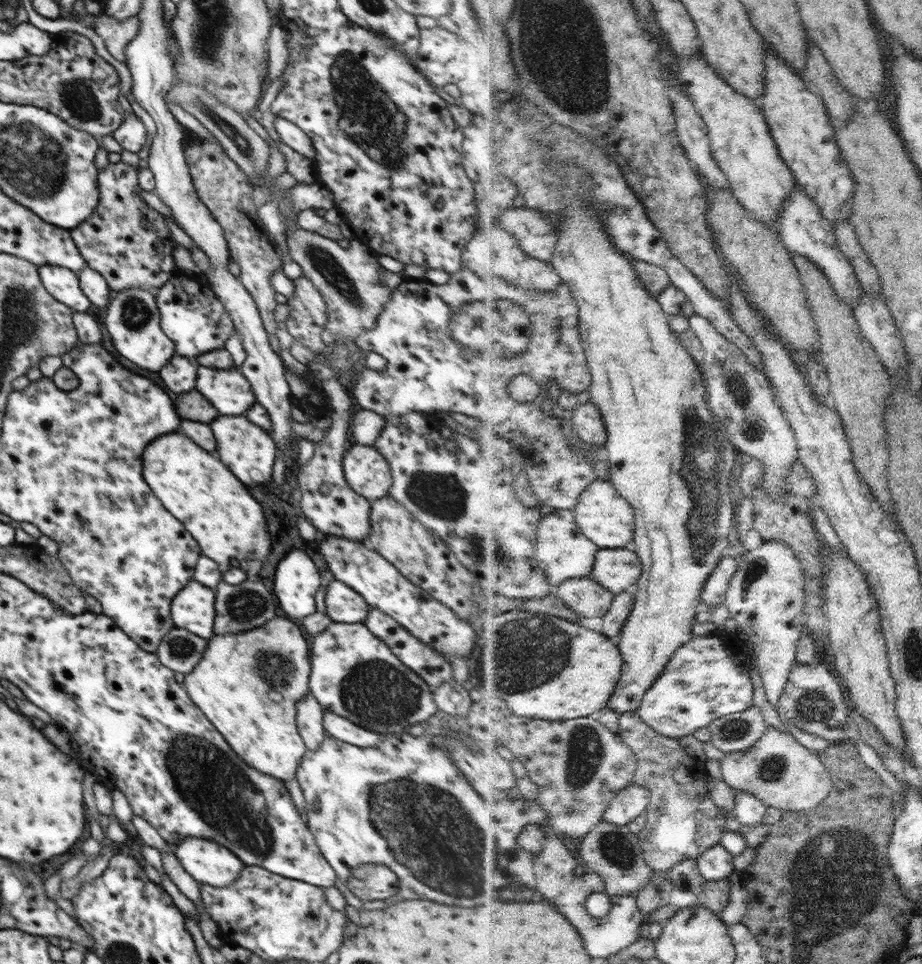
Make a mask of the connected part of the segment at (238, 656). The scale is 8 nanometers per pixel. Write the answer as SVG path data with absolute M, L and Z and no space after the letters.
M284 616L274 617L267 620L261 627L256 630L248 630L248 632L242 632L242 634L226 633L226 634L214 634L207 641L207 647L202 655L202 658L198 661L198 664L192 669L191 673L188 673L184 680L184 687L188 691L188 697L192 700L192 703L206 716L206 719L212 723L217 731L223 736L224 740L232 746L234 753L242 758L248 766L256 769L262 774L277 778L283 782L288 780L294 780L296 778L296 769L307 752L306 744L299 735L299 730L296 722L296 703L304 700L304 697L309 692L309 677L311 673L311 652L308 648L307 638L302 634L302 630L298 626L300 622L290 620L290 618L284 618Z

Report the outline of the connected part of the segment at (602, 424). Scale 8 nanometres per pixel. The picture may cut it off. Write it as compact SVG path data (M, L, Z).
M592 400L579 404L574 410L573 421L580 436L591 446L608 444L610 433L600 407Z

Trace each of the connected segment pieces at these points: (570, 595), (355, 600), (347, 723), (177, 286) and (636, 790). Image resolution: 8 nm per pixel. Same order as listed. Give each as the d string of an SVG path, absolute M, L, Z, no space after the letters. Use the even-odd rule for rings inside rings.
M594 576L571 578L570 581L563 582L556 593L582 619L606 617L617 597Z
M332 578L330 581L326 589L325 604L326 614L334 622L363 623L369 613L369 604L364 597L338 579Z
M329 711L324 714L323 727L328 736L333 736L353 746L370 748L378 746L380 742L386 740L386 735L366 730L356 723Z
M179 273L165 282L156 292L160 311L160 326L174 343L176 352L195 363L197 356L213 350L225 349L226 339L234 333L232 319L211 287L192 281Z
M638 783L631 784L627 789L621 790L607 812L606 822L617 826L629 825L638 816L648 812L653 802L653 792Z

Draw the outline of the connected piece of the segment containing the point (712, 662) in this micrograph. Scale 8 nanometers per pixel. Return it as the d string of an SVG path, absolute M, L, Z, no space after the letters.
M718 628L714 633L697 637L684 645L664 674L656 682L651 692L644 698L643 706L638 712L646 723L670 738L682 738L694 734L700 728L708 727L720 718L746 712L754 707L754 682L750 676L751 657L746 647L747 641L740 632L728 632Z

